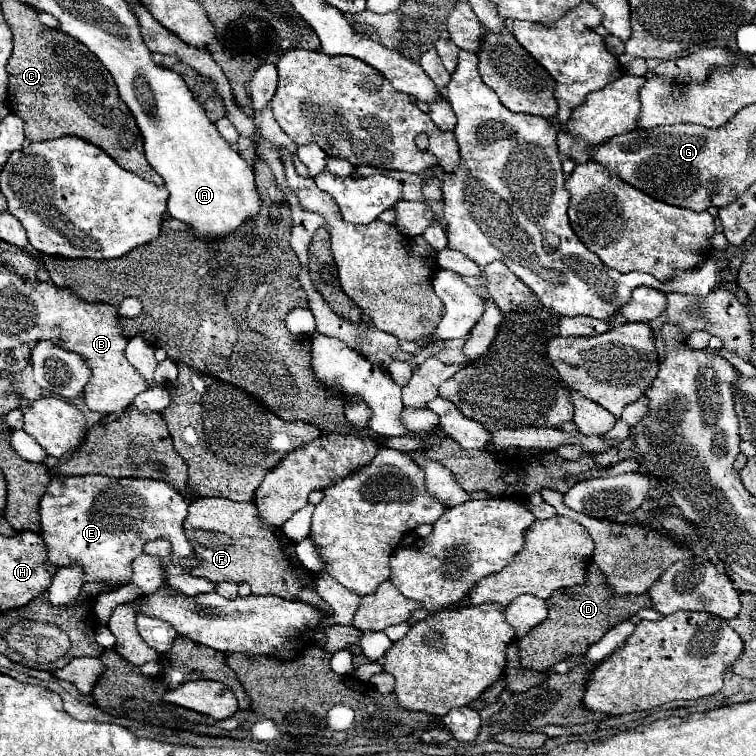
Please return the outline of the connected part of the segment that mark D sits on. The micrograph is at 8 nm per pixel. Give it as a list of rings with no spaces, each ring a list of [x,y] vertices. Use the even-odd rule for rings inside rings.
[[[593,564],[593,574],[587,574],[589,582],[585,586],[575,588],[563,588],[551,594],[547,600],[549,604],[549,616],[543,624],[535,626],[527,633],[527,636],[519,638],[519,658],[521,666],[538,672],[546,672],[553,665],[571,654],[585,654],[587,648],[603,638],[603,634],[623,622],[629,620],[633,614],[637,614],[641,608],[651,608],[651,602],[647,594],[643,596],[617,596],[613,588],[605,582],[605,576],[599,568]]]

